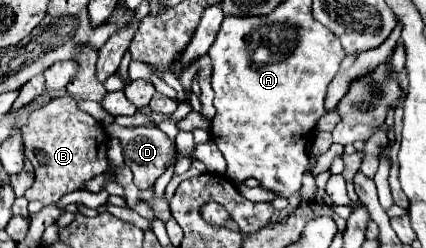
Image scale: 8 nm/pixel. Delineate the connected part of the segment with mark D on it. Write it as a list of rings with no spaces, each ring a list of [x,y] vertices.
[[[116,122],[106,126],[106,132],[110,138],[118,138],[122,144],[122,152],[124,152],[124,160],[130,166],[132,174],[134,174],[134,184],[140,190],[148,190],[154,186],[154,182],[166,172],[166,168],[176,162],[178,158],[178,148],[176,142],[172,138],[168,138],[160,128],[156,126],[140,126],[140,128],[124,128],[118,126]]]

